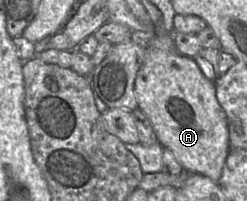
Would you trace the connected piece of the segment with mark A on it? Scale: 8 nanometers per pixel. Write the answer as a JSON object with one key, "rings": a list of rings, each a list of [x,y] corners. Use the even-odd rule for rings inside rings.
{"rings":[[[144,44],[145,60],[139,69],[134,89],[138,108],[150,120],[158,142],[174,154],[184,171],[201,174],[218,182],[229,150],[229,130],[226,114],[216,98],[214,82],[207,79],[193,57],[178,51],[165,51],[151,44]]]}

